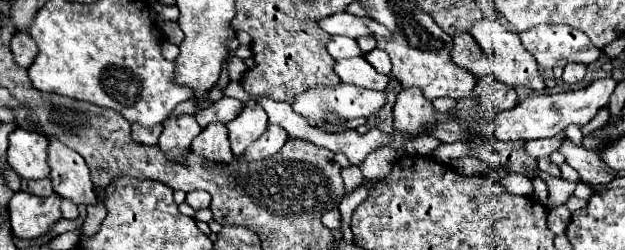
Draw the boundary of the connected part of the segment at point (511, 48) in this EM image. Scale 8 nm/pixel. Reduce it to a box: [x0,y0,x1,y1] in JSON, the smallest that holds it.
[468,17,546,91]

